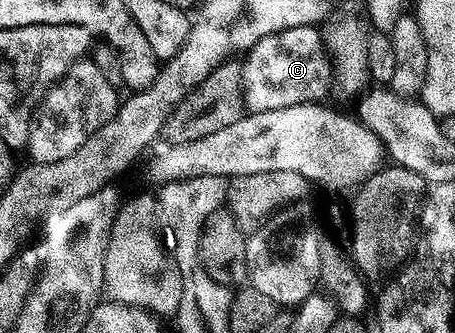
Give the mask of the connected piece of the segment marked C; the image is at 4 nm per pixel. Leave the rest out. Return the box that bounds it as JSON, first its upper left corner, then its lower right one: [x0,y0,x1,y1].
[242,26,332,112]

